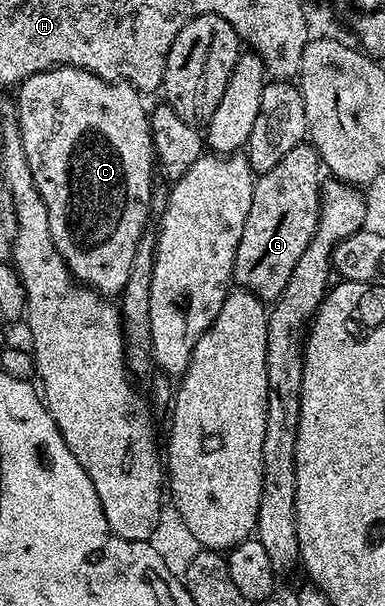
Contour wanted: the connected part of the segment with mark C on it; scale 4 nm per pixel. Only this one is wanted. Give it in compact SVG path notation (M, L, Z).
M62 64L59 68L50 68L41 74L33 74L18 85L17 92L19 92L17 107L21 142L25 146L25 158L33 174L33 182L45 202L45 210L49 218L49 234L63 261L67 263L67 268L79 283L94 288L96 292L108 298L118 297L123 291L125 282L129 282L129 269L133 266L133 254L137 254L139 239L149 228L147 215L151 212L151 171L156 171L157 161L155 147L151 145L151 118L148 105L143 105L144 97L132 84L103 80L89 70L74 68L68 64Z

